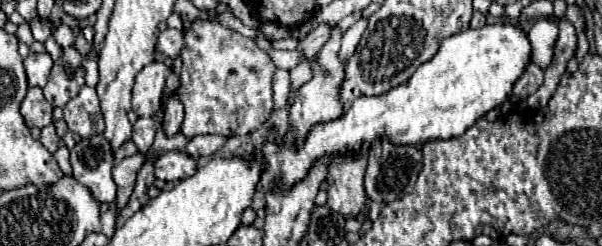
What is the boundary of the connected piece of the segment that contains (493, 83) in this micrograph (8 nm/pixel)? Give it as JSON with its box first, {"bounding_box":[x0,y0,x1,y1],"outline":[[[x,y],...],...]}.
{"bounding_box":[257,24,531,190],"outline":[[[485,24],[453,34],[441,42],[437,54],[421,64],[405,84],[383,96],[357,98],[341,118],[315,126],[303,148],[283,148],[277,142],[265,142],[257,152],[265,160],[259,190],[271,190],[271,182],[279,188],[289,188],[307,174],[311,162],[319,156],[357,152],[377,136],[385,136],[395,144],[423,144],[435,138],[461,136],[489,110],[509,100],[513,84],[523,76],[527,62],[531,62],[529,38],[517,24]]]}

